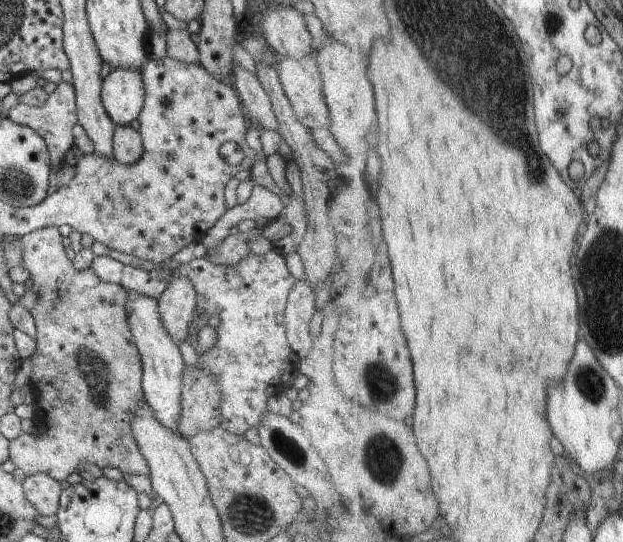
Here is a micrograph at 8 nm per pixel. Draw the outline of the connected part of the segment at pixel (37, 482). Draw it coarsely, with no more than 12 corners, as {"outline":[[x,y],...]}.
{"outline":[[46,473],[22,481],[41,515],[55,515],[60,483]]}

